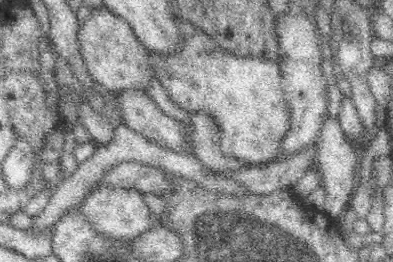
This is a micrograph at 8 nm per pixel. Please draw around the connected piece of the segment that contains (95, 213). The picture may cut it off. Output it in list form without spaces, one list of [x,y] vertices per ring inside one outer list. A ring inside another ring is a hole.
[[[99,187],[88,198],[82,214],[94,228],[94,233],[104,241],[134,243],[152,228],[152,221],[143,194],[135,189],[106,189]]]

